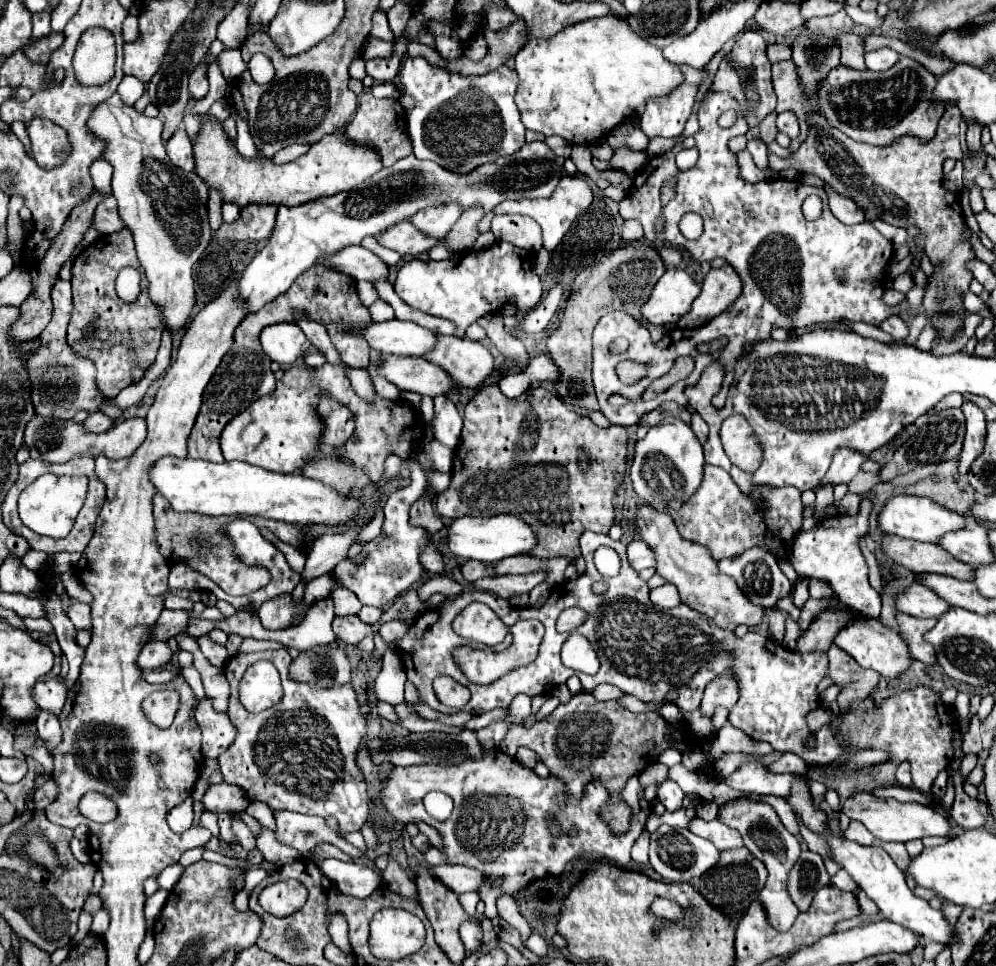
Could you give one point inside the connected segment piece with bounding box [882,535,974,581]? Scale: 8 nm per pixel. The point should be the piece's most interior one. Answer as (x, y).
(918, 556)

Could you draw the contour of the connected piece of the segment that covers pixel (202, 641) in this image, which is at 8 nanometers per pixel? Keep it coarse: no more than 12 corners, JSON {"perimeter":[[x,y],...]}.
{"perimeter":[[198,637],[204,657],[224,667],[228,653],[224,645],[212,643],[208,637]]}

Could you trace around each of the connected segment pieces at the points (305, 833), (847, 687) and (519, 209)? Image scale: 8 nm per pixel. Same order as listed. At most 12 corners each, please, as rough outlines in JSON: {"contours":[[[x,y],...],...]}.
{"contours":[[[276,811],[276,839],[300,855],[328,841],[360,851],[330,831],[322,817]],[[832,645],[826,677],[842,689],[840,711],[872,693],[880,673]],[[566,175],[546,199],[506,200],[496,215],[532,217],[556,247],[592,205],[586,179]]]}

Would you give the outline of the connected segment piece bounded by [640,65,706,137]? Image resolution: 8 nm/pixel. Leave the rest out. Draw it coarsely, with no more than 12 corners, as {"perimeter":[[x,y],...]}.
{"perimeter":[[680,65],[684,81],[648,101],[640,127],[648,137],[680,137],[704,69]]}

